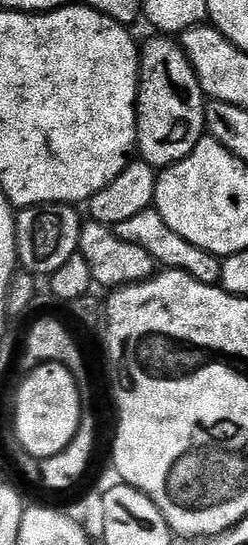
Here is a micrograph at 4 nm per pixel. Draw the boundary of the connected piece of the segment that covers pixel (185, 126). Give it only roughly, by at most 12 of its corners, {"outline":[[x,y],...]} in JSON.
{"outline":[[181,45],[140,50],[136,150],[187,158],[208,99]]}

